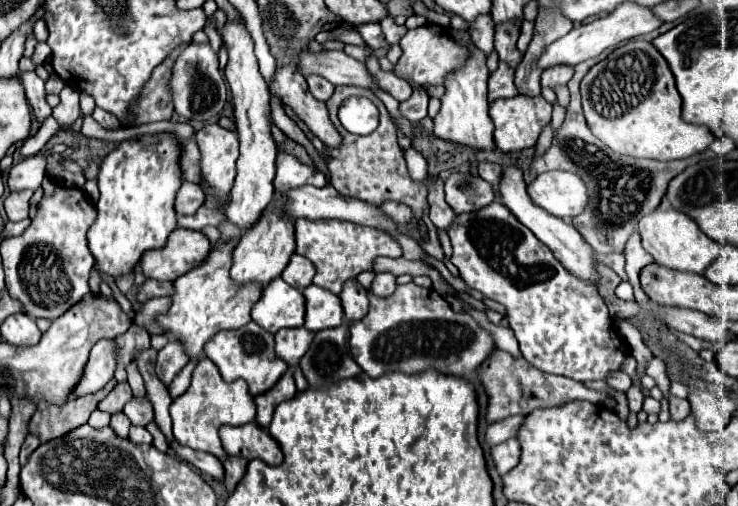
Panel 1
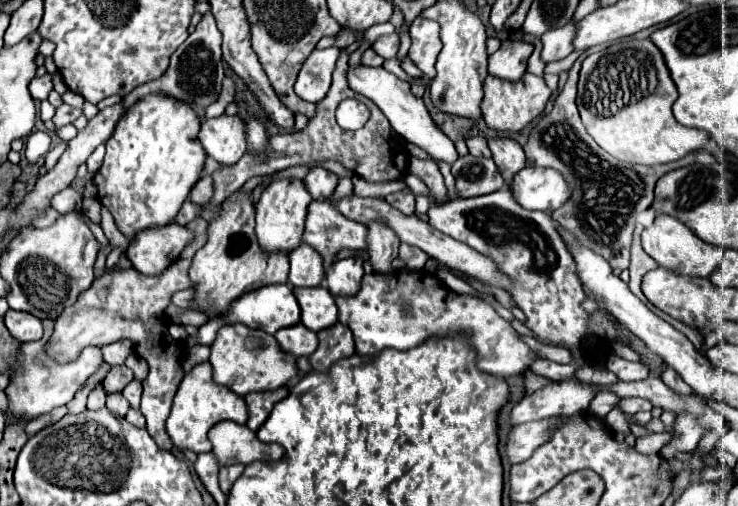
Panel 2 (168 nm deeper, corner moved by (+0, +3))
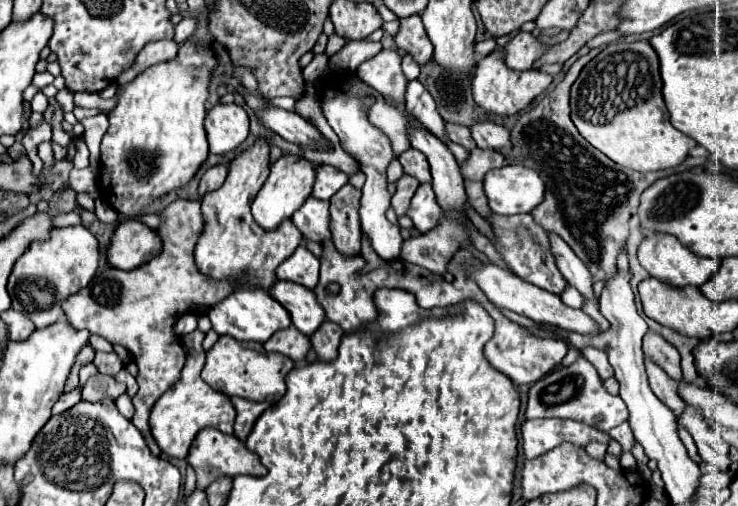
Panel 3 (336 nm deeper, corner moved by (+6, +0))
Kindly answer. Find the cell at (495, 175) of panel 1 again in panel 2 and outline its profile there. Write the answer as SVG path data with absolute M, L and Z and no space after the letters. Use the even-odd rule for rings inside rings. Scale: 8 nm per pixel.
M471 136L465 142L467 142L467 148L469 148L469 154L473 154L473 156L491 156L491 150L489 150L487 140L483 136Z

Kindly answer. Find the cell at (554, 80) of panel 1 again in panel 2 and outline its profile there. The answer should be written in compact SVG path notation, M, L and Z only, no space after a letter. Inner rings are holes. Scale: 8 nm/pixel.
M569 20L565 28L555 28L553 32L545 32L541 36L543 42L543 52L541 58L543 62L553 62L569 56L573 52L573 32L577 32L577 20Z

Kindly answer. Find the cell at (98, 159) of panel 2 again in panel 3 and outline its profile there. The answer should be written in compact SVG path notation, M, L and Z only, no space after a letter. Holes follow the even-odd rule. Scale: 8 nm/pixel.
M99 113L95 117L85 117L81 119L81 125L85 127L85 133L83 133L83 141L87 143L89 147L89 165L91 169L97 169L99 167L99 143L109 127L107 123L107 115L105 113Z

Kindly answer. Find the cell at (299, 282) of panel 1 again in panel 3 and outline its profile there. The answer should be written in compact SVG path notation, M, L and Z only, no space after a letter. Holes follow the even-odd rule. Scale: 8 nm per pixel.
M299 245L295 253L277 267L277 279L313 289L319 281L319 259L305 245Z

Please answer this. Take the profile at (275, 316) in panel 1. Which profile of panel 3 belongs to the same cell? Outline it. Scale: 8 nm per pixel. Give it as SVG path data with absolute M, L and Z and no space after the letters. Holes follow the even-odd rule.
M243 287L243 291L233 291L221 303L213 305L207 311L207 317L211 319L213 331L219 335L231 335L241 341L261 341L261 343L265 343L275 331L291 325L291 315L283 305L279 305L279 301L275 301L267 291L255 291L249 287Z

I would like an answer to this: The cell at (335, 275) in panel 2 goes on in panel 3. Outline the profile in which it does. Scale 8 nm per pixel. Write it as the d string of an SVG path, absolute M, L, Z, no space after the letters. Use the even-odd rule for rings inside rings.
M343 185L331 199L331 233L333 245L345 257L361 255L361 231L359 231L359 195L353 185Z

